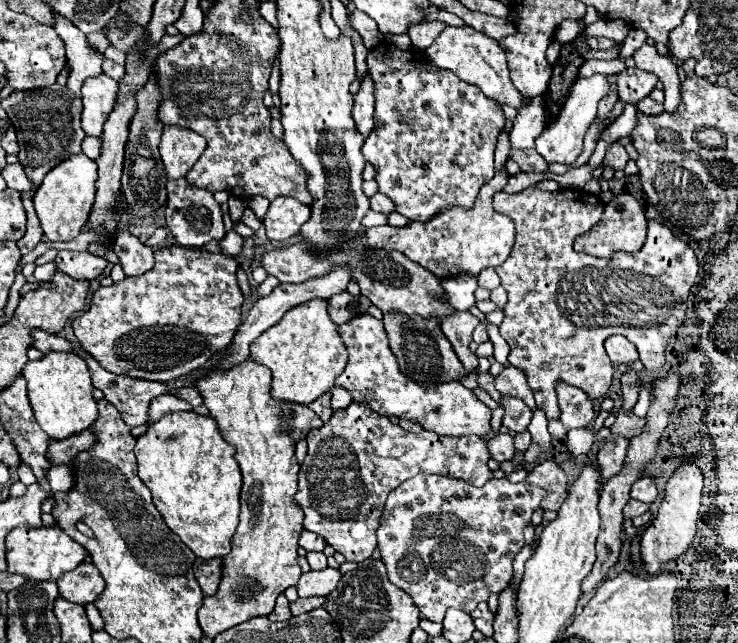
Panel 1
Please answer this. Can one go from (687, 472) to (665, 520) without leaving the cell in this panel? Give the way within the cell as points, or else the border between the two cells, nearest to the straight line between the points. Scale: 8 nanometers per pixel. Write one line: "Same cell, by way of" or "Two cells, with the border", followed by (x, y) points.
Same cell, by way of (684, 499)

